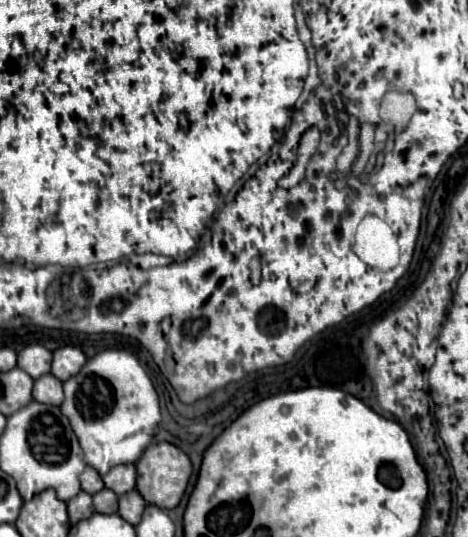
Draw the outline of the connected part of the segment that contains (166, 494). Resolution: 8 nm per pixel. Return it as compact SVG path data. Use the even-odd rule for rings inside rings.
M163 441L163 443L149 445L143 451L141 459L137 461L137 491L141 493L141 497L147 503L157 505L161 509L173 509L179 505L179 501L185 493L185 487L189 483L189 477L191 477L191 461L173 443Z

